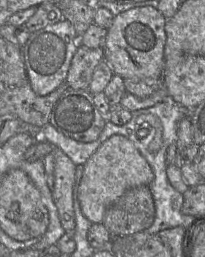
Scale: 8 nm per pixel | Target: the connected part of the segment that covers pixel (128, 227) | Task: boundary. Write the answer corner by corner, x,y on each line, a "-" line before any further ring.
149,186
133,188
119,197
106,211
103,224
113,237
147,230
155,220
155,204

